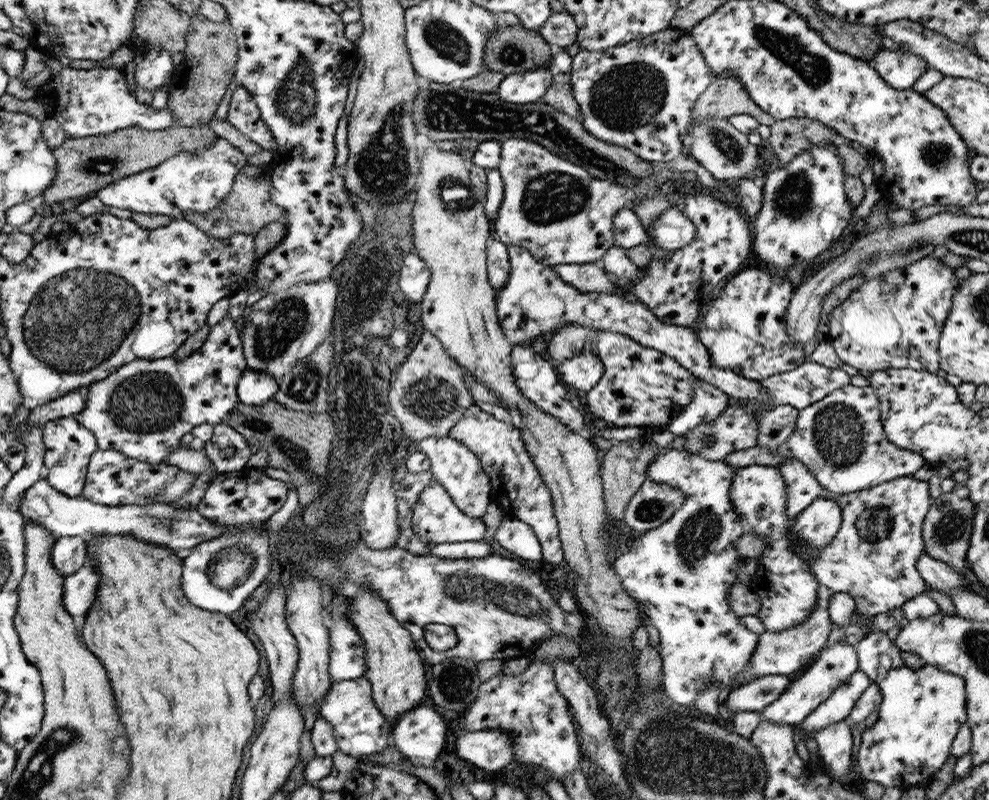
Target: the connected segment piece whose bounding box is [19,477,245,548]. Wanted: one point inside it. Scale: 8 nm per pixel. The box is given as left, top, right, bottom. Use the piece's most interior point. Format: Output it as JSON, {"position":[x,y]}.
{"position":[158,523]}

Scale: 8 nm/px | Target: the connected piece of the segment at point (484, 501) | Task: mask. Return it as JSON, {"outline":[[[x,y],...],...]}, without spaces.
{"outline":[[[449,436],[424,439],[418,444],[418,450],[430,459],[429,470],[433,473],[433,478],[443,484],[457,507],[468,516],[482,519],[492,501],[492,490],[489,476],[483,472],[478,456],[465,444]]]}

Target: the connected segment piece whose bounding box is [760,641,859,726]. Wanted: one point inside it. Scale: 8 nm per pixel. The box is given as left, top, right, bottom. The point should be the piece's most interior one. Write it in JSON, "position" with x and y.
{"position":[807,691]}

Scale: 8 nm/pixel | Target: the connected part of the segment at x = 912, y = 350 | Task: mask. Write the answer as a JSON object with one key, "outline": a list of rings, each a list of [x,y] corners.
{"outline":[[[934,256],[922,258],[902,268],[889,270],[878,278],[864,280],[861,286],[844,300],[843,304],[830,313],[828,340],[841,362],[858,369],[858,372],[874,373],[888,368],[910,368],[914,371],[936,374],[940,369],[938,341],[940,341],[944,323],[952,311],[952,299],[960,282],[954,270]]]}

